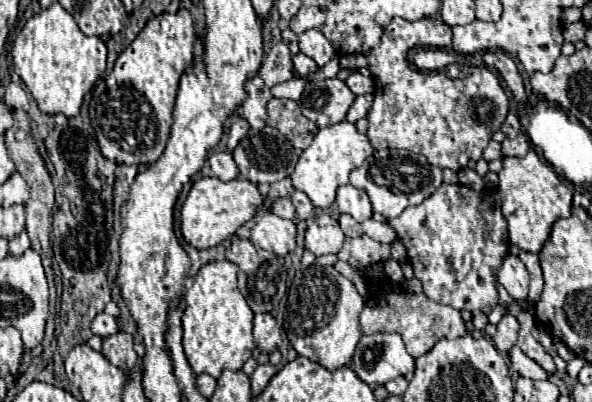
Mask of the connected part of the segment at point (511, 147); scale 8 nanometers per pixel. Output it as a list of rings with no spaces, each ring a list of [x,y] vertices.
[[[520,133],[516,139],[504,139],[502,141],[502,155],[512,155],[512,157],[524,157],[530,149],[528,137],[524,133]]]

